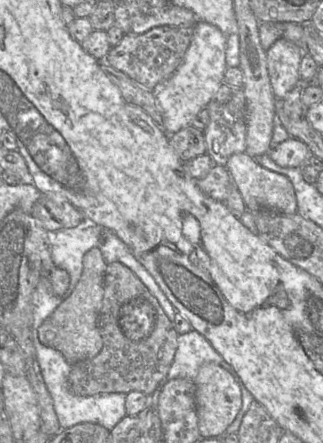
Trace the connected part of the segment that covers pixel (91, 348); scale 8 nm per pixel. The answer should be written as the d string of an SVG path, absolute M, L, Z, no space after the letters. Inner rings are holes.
M98 248L87 251L83 257L82 275L75 289L37 329L40 342L58 350L71 365L95 357L103 347L98 316L102 307L106 267L107 262Z

